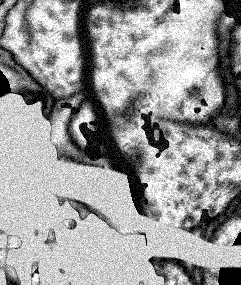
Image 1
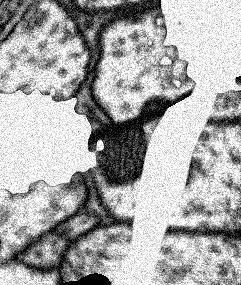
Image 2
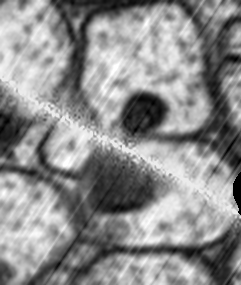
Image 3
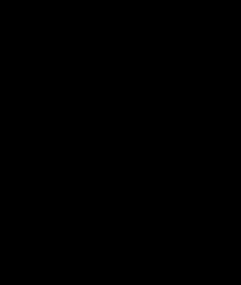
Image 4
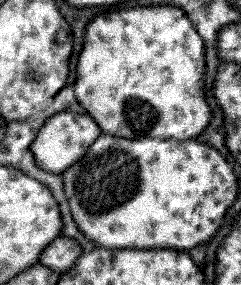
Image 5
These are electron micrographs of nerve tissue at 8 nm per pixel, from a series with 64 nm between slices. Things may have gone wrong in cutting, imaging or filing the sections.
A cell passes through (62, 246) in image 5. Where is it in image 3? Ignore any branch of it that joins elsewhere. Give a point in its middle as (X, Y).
(82, 254)

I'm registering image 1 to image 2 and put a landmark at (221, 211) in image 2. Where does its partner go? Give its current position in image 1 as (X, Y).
(166, 210)

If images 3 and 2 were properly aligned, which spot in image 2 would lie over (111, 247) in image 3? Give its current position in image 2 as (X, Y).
(108, 219)

